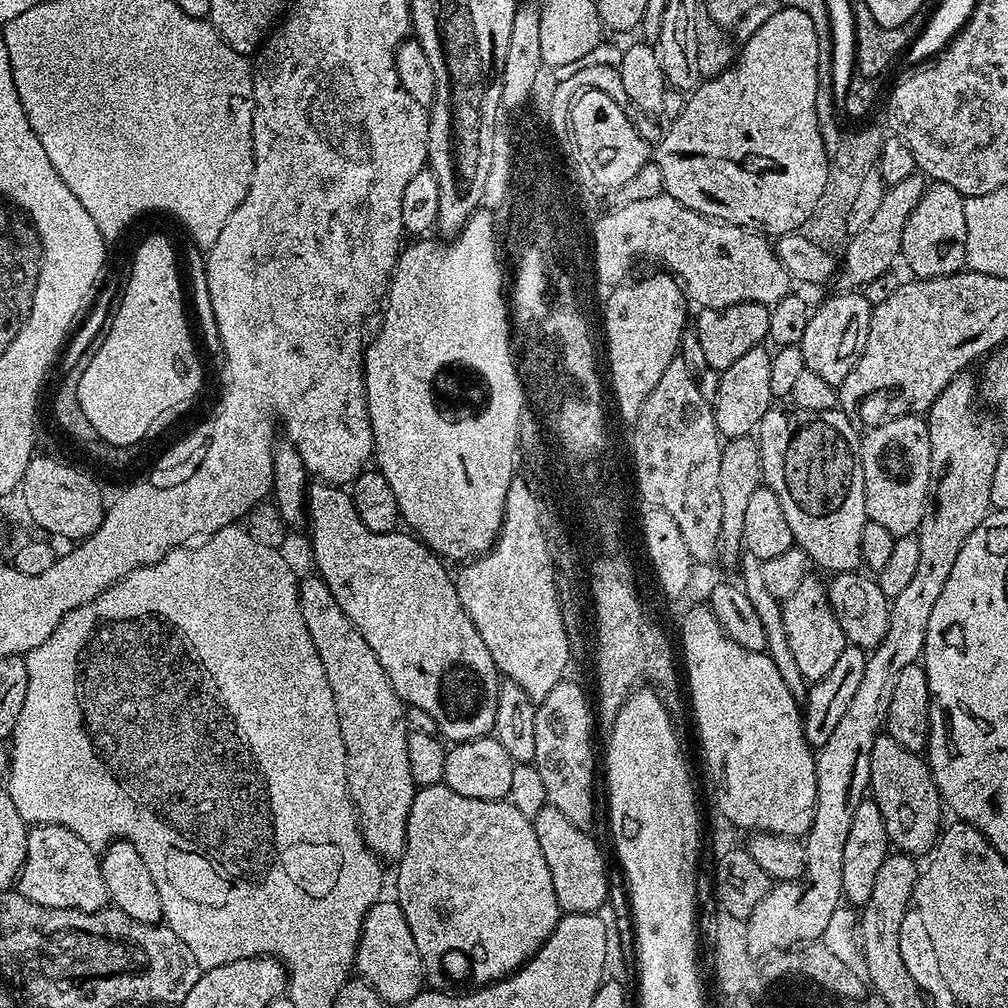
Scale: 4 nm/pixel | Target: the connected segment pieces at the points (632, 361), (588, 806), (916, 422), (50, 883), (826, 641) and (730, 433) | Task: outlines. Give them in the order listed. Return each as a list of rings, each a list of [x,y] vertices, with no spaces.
[[[671,274],[664,276],[648,276],[637,284],[625,283],[611,289],[608,301],[604,304],[604,336],[608,339],[608,376],[612,379],[612,396],[616,399],[616,408],[620,411],[622,419],[628,426],[635,425],[638,414],[650,398],[650,390],[658,386],[658,378],[670,366],[672,360],[677,359],[680,351],[680,340],[685,334],[686,325],[689,323],[690,301],[684,295],[684,289],[679,280]]]
[[[565,678],[546,694],[544,700],[535,705],[536,717],[534,718],[535,731],[535,765],[538,774],[542,774],[542,783],[546,785],[546,794],[548,795],[548,804],[553,808],[562,810],[574,826],[585,830],[591,829],[592,815],[596,812],[596,796],[592,793],[592,783],[598,780],[598,756],[592,749],[592,728],[594,730],[594,704],[584,693],[584,688],[580,684],[575,684],[571,678]]]
[[[920,414],[892,416],[869,427],[863,433],[860,442],[860,461],[864,467],[864,497],[868,518],[878,522],[878,526],[890,530],[892,536],[913,535],[919,529],[930,503],[932,463],[930,462],[930,434],[927,419]]]
[[[38,824],[29,827],[26,862],[20,871],[18,890],[23,896],[30,898],[30,902],[38,902],[38,906],[50,906],[51,908],[73,908],[83,912],[97,912],[99,908],[109,907],[110,904],[97,849],[82,842],[82,838],[74,834],[74,830],[66,830],[66,826],[57,824]]]
[[[816,574],[802,578],[798,590],[783,601],[786,638],[789,639],[791,653],[795,662],[808,682],[815,682],[830,674],[834,662],[838,662],[838,654],[846,647],[844,631],[838,626],[838,618],[834,618],[832,607],[828,601],[828,589],[825,581],[819,580]]]
[[[761,346],[754,350],[746,350],[734,366],[720,372],[720,385],[715,400],[711,401],[712,413],[716,429],[721,437],[733,440],[739,436],[755,433],[760,427],[766,410],[773,407],[774,397],[770,390],[770,362],[772,352]]]

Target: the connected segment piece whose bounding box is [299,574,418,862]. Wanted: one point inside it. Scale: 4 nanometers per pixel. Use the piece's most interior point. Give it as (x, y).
(372, 716)

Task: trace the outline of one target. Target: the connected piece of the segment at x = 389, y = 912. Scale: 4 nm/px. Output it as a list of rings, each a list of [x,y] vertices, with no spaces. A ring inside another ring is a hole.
[[[395,899],[377,900],[376,905],[366,914],[362,922],[362,934],[358,942],[354,968],[359,979],[366,981],[388,1006],[410,1002],[410,998],[425,991],[426,977],[422,966],[422,954],[414,943],[414,934],[410,934],[406,914],[402,914]]]

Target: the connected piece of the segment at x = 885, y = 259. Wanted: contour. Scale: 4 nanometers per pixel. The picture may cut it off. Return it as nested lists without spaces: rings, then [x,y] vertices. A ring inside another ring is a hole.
[[[914,174],[910,178],[904,179],[903,182],[894,182],[885,187],[884,197],[882,203],[878,205],[878,211],[871,216],[870,222],[866,222],[866,226],[862,226],[862,230],[851,233],[852,241],[844,248],[844,260],[842,256],[842,263],[838,268],[838,281],[840,280],[841,289],[863,289],[864,285],[874,278],[878,278],[878,274],[889,271],[895,265],[892,263],[900,256],[902,230],[906,226],[914,206],[922,198],[925,187],[925,177],[920,174]]]

